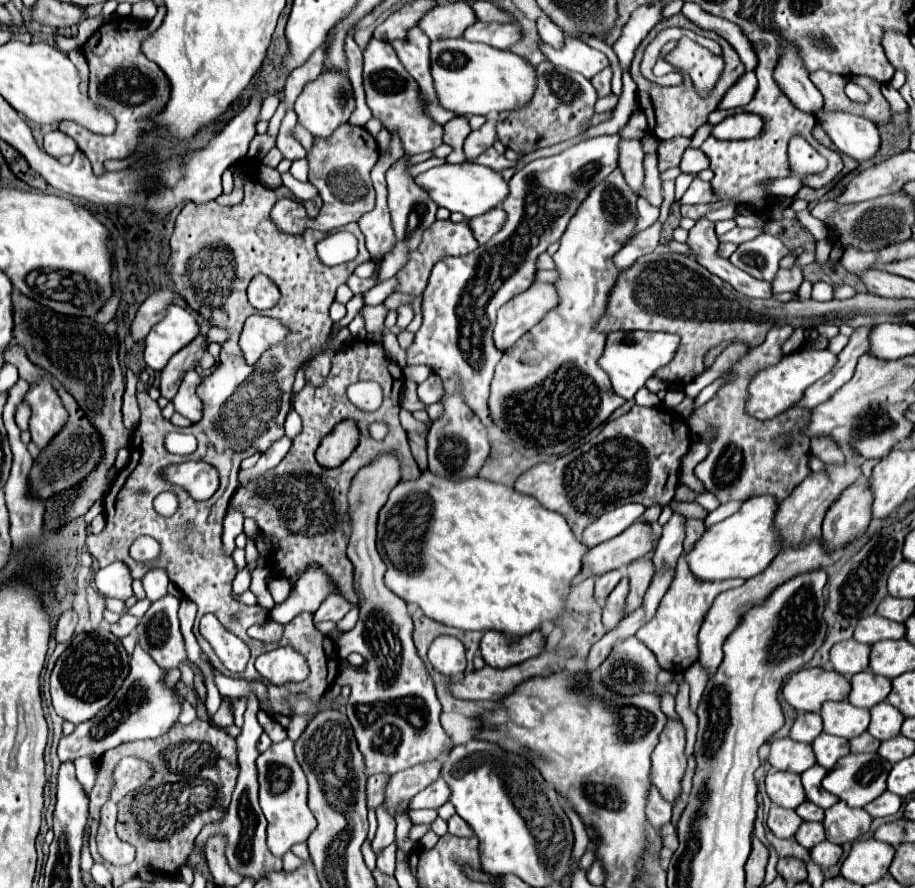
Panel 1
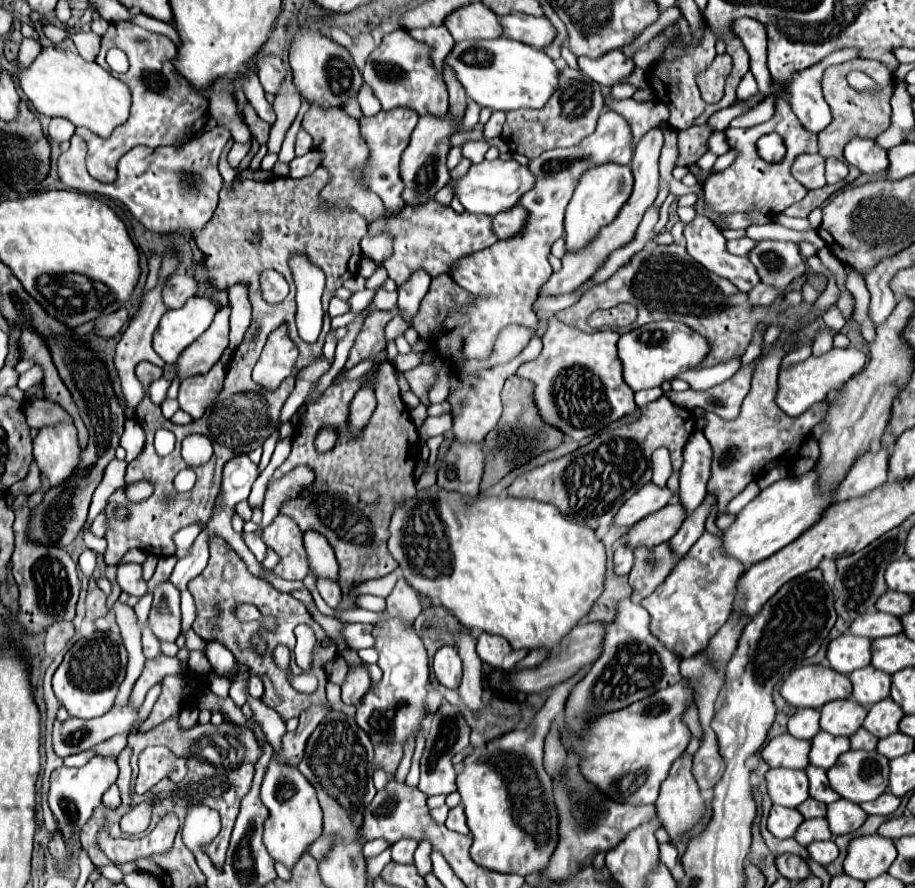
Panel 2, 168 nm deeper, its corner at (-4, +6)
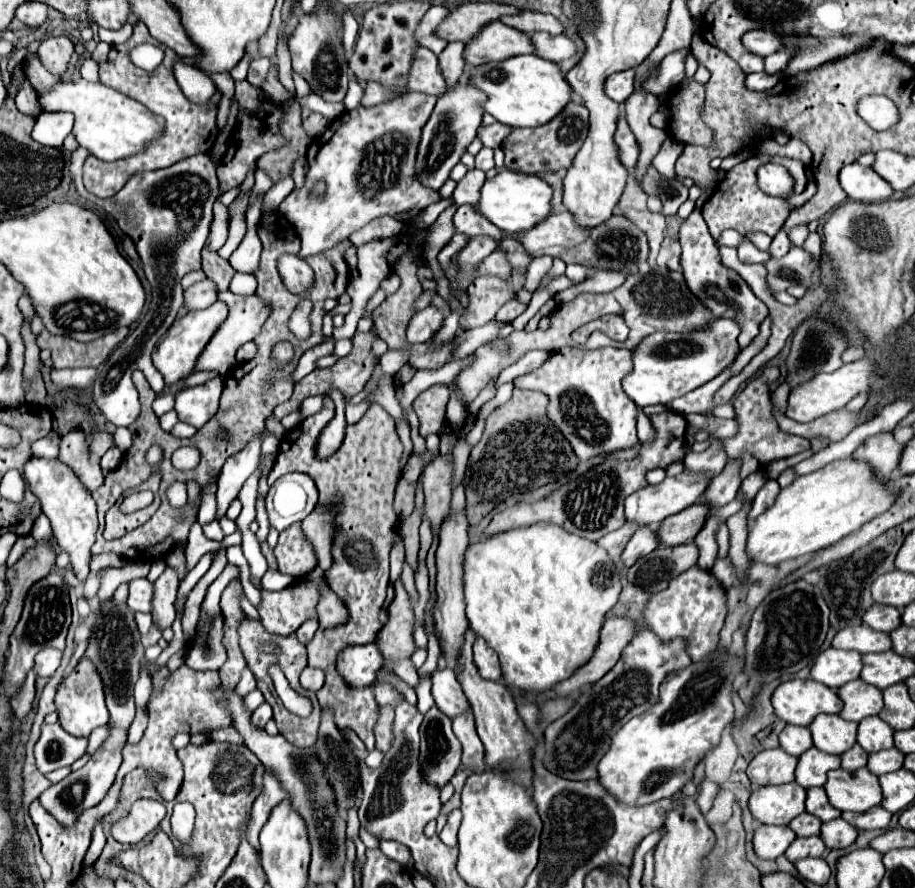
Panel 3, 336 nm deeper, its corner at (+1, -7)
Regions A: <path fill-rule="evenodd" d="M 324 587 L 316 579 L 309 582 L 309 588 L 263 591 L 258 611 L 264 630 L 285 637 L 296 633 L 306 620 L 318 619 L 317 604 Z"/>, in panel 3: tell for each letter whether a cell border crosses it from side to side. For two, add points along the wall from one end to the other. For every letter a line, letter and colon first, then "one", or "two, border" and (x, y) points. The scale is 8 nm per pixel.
A: one

